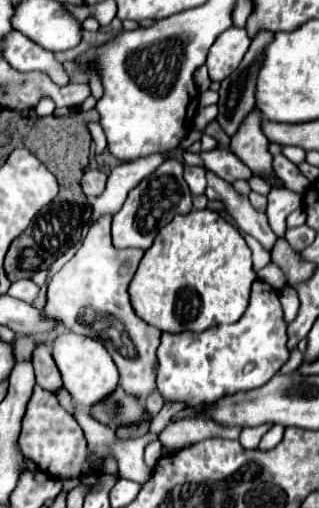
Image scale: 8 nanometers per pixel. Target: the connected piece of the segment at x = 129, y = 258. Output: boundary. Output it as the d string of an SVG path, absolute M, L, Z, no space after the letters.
M102 217L86 235L82 247L76 251L76 255L56 273L52 275L48 283L48 303L44 307L46 315L58 317L64 321L64 325L78 335L94 337L110 351L114 357L118 369L120 369L120 387L138 401L146 401L150 393L156 391L156 349L160 345L160 329L142 321L136 317L136 311L132 309L132 301L128 295L128 285L140 265L140 259L144 255L144 249L116 249L110 239L110 217Z

